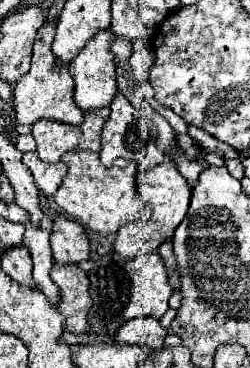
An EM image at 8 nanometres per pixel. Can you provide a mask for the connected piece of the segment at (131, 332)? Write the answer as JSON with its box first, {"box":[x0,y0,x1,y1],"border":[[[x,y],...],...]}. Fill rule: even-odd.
{"box":[118,316,172,348],"border":[[[152,316],[146,318],[132,318],[128,322],[124,322],[118,330],[118,340],[126,342],[126,344],[140,344],[140,346],[148,346],[148,348],[162,348],[164,338],[170,334],[172,330],[162,328],[160,322]]]}

